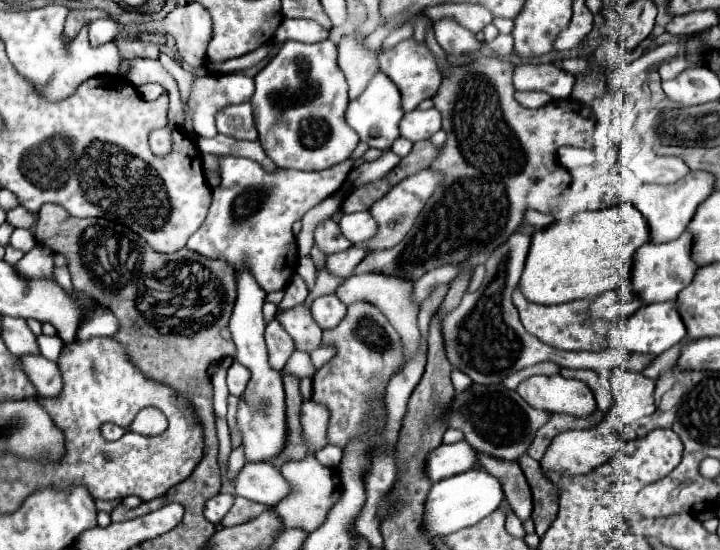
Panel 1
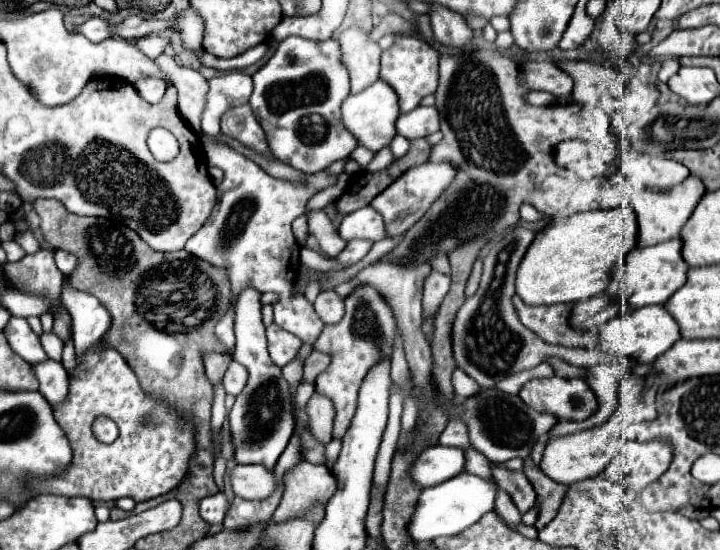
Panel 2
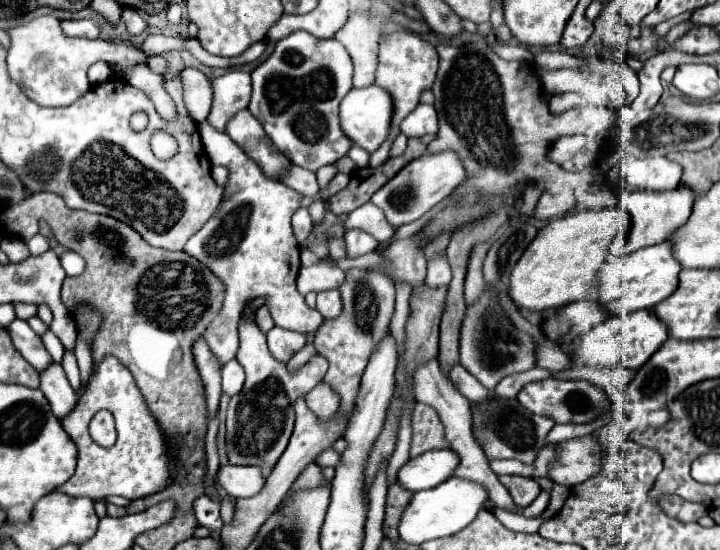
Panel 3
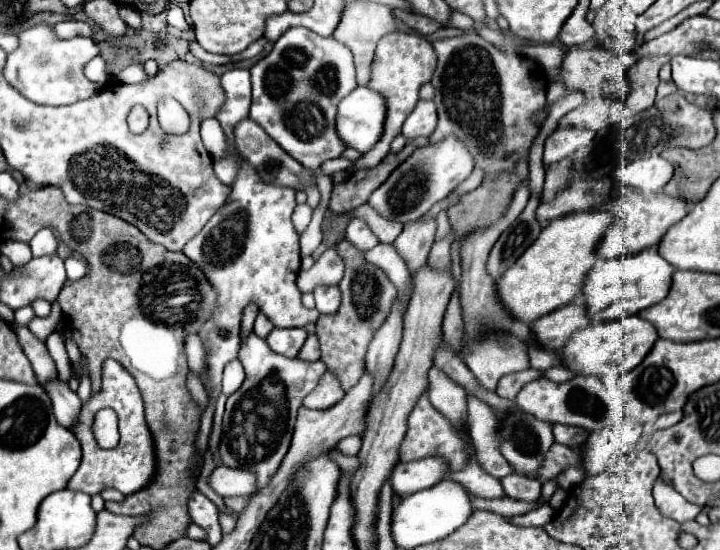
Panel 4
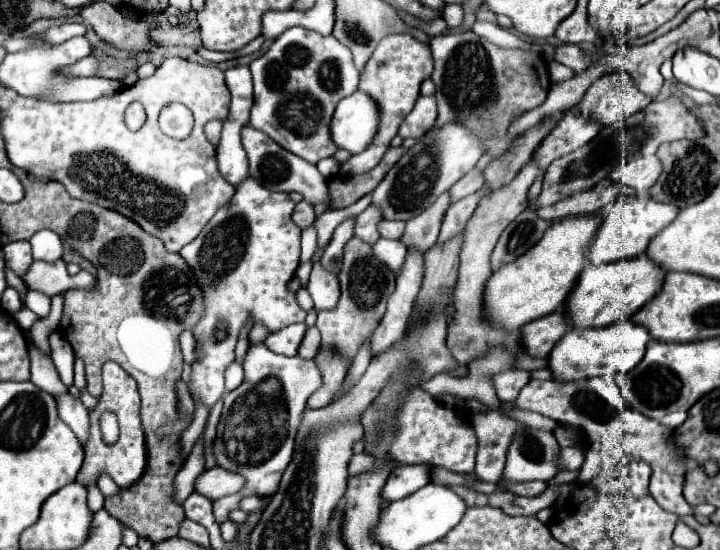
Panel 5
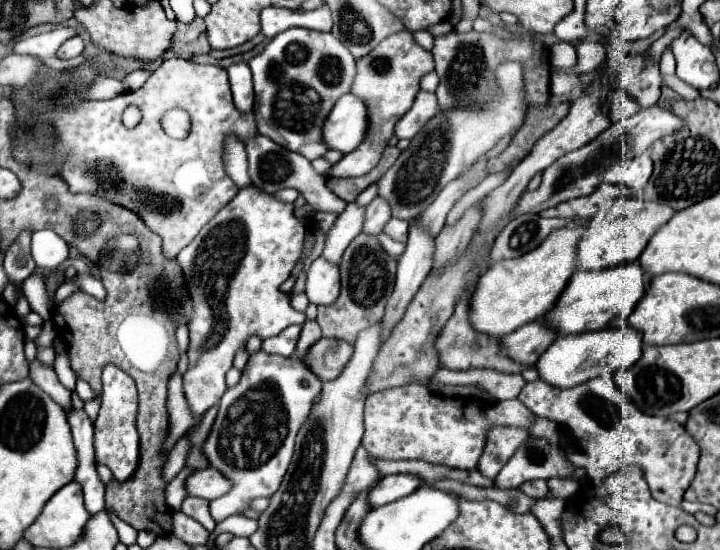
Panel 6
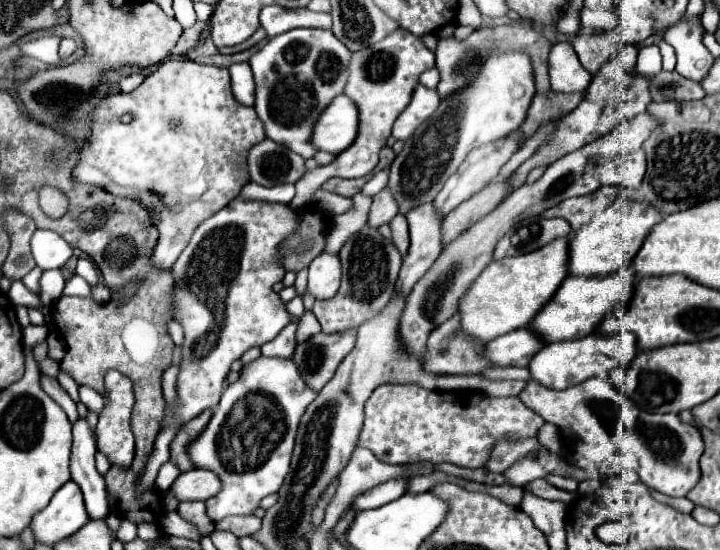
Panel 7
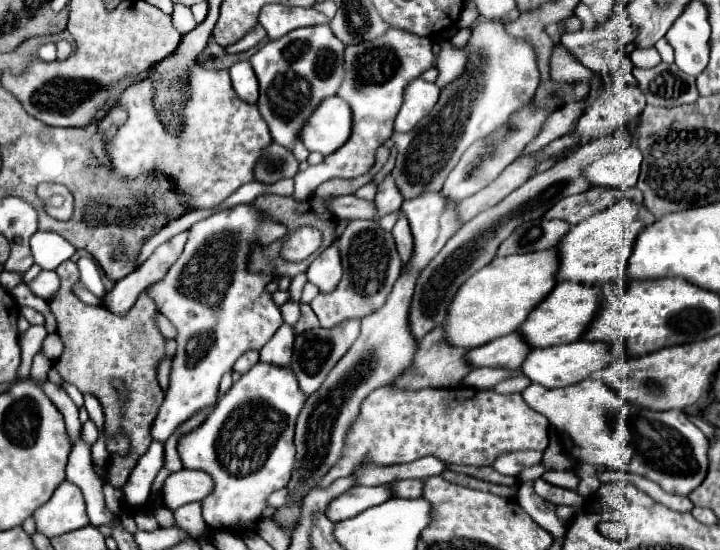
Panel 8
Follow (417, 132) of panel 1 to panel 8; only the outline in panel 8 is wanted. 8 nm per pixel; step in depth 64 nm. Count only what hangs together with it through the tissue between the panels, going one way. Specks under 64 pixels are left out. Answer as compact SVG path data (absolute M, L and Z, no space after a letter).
M416 78L408 84L404 104L396 116L394 132L410 132L432 108L436 106L440 96L440 88L436 84L424 82L422 78Z

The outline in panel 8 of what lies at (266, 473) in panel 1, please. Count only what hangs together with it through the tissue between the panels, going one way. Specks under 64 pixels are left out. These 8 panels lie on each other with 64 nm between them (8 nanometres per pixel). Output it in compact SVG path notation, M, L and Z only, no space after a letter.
M180 470L174 472L162 488L164 506L170 510L180 508L188 502L200 502L214 490L212 476L202 470Z

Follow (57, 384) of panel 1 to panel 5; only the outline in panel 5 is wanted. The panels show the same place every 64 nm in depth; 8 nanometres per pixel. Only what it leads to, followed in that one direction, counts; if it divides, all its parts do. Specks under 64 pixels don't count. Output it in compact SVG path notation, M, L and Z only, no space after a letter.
M64 392L64 394L56 396L56 408L58 408L60 420L66 422L70 426L70 430L84 444L84 440L88 436L88 410L84 408L84 404L78 398L74 398L70 392Z

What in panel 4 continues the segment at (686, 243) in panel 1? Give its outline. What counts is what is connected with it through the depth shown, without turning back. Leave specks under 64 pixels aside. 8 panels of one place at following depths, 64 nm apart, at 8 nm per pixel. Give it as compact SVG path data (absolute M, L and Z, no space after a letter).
M658 244L632 256L602 260L590 270L586 284L584 284L586 310L596 322L608 322L608 320L616 320L622 316L638 314L644 308L650 308L652 304L664 300L664 296L668 296L674 270L676 268L660 256Z

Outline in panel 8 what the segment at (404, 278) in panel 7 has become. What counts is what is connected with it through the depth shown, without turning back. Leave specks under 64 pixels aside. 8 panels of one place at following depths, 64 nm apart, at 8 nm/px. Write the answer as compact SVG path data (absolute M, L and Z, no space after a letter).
M426 192L424 196L418 196L416 200L406 200L402 204L402 212L410 222L410 230L414 236L414 252L412 252L408 268L412 268L414 272L422 272L430 264L430 260L442 250L448 238L452 238L456 230L462 226L456 216L456 204L444 200L440 192Z

